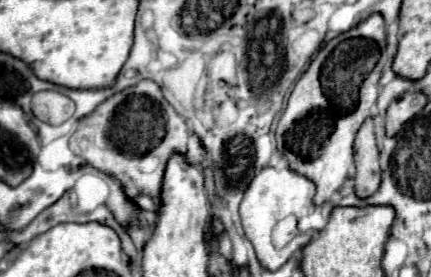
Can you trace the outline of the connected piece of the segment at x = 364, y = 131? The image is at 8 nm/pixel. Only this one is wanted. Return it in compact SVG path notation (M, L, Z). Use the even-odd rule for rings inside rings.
M368 117L362 127L356 133L356 143L354 143L354 163L356 163L356 195L358 197L370 197L382 179L380 163L378 163L378 147L374 139L374 125L372 119Z

